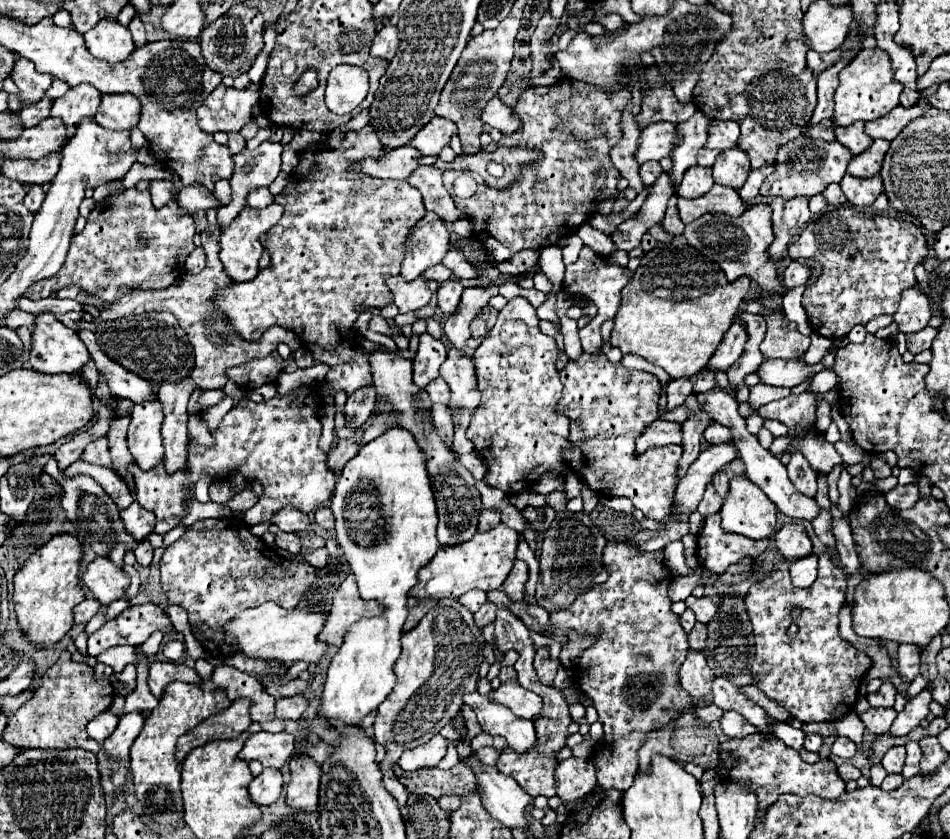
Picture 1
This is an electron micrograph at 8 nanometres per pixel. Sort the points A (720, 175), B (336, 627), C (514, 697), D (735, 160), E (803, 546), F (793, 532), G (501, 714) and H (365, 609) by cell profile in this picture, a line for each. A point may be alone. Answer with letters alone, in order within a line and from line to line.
A D
B H
C
E F
G

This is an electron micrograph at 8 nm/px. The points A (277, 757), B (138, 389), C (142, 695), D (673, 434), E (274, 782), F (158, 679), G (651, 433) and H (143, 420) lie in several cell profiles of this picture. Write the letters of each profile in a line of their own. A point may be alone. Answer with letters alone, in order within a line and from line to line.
A
B
C
D G
E
F
H

